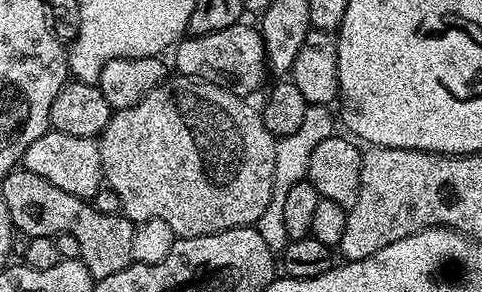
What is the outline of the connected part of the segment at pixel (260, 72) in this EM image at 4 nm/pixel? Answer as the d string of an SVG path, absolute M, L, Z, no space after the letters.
M239 23L232 27L224 27L224 31L216 31L209 33L203 37L193 35L187 36L178 42L174 53L174 65L179 69L181 76L186 79L201 79L210 82L211 85L218 85L222 89L226 89L229 93L236 94L237 97L246 99L254 93L262 85L262 80L268 77L266 67L266 52L264 51L264 43L262 42L262 34L257 28L254 29L247 23Z

